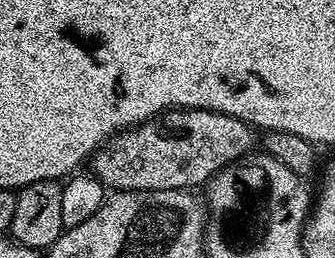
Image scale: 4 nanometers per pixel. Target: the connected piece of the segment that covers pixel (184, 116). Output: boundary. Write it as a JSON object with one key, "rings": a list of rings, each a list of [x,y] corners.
{"rings":[[[170,109],[143,125],[116,134],[92,154],[90,169],[95,177],[112,191],[191,190],[196,187],[192,185],[203,186],[212,180],[217,171],[245,156],[253,148],[252,133],[254,134],[253,126],[225,113],[211,113],[209,109]]]}

